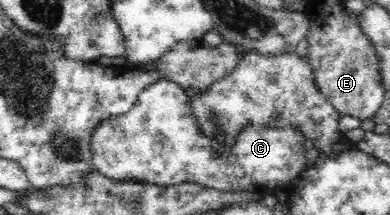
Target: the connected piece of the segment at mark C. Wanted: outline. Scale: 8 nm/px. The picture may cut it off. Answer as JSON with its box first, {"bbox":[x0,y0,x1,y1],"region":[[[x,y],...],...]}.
{"bbox":[90,79,306,196],"region":[[[160,79],[146,86],[138,94],[136,103],[130,108],[130,111],[124,115],[110,116],[98,124],[90,138],[91,163],[94,163],[94,167],[99,173],[108,179],[117,181],[152,183],[160,186],[192,181],[212,190],[222,192],[246,191],[258,193],[261,196],[278,185],[288,185],[304,171],[306,151],[304,151],[302,144],[305,139],[297,125],[290,125],[284,129],[246,125],[238,133],[231,154],[228,157],[223,157],[220,154],[214,158],[211,156],[210,148],[212,139],[198,131],[190,100],[185,88],[173,81]]]}

